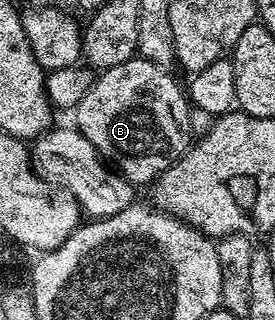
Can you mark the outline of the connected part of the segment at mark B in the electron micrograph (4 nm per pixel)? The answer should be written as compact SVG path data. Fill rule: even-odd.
M135 55L127 63L104 70L75 110L76 128L96 147L106 162L116 166L137 187L148 186L190 144L191 105L186 90L182 86L180 89L169 75L155 63Z

